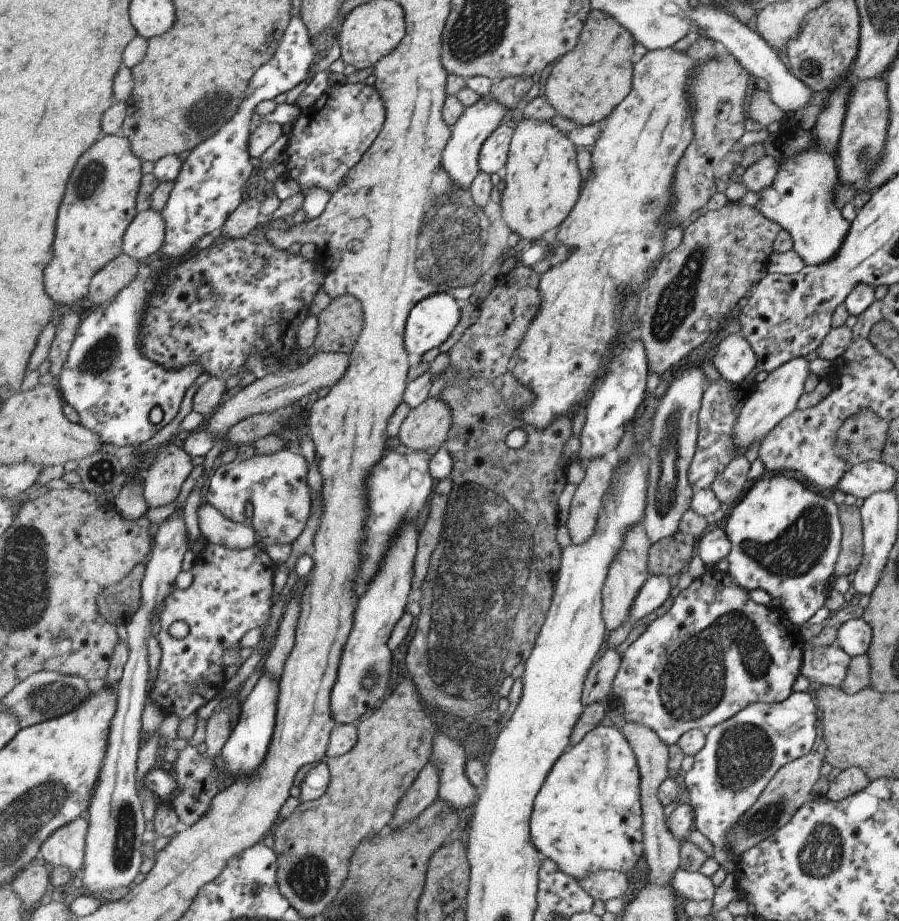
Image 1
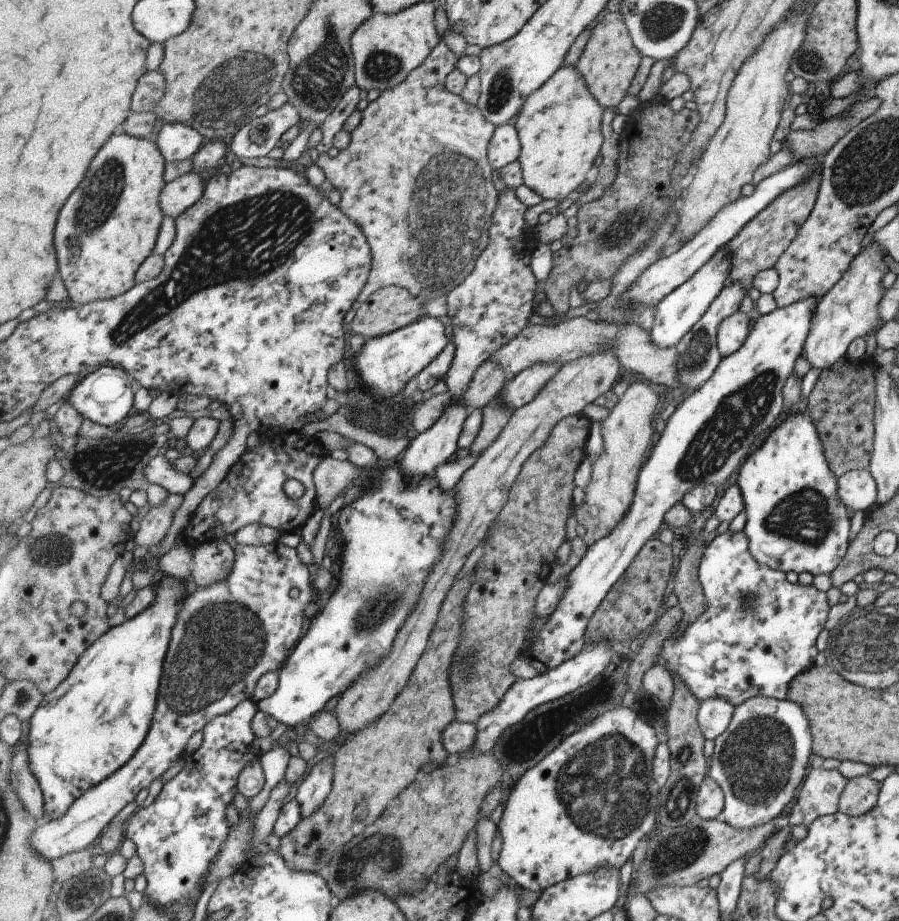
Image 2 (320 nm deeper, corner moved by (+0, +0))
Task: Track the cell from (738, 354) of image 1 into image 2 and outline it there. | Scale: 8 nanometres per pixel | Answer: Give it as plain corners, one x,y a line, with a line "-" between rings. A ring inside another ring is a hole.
735,311
719,322
716,330
716,347
723,357
735,352
747,338
749,332
749,318
741,311

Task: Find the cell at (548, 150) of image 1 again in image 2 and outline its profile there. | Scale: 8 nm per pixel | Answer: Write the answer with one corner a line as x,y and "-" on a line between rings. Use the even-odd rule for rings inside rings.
576,63
565,65
556,72
541,88
538,88
528,99
515,118
514,124
520,134
522,153
519,160
524,170
525,185
539,191
545,198
565,198
575,188
579,188
585,180
594,175
593,168
600,159
603,148
603,112
602,104
593,96
592,90

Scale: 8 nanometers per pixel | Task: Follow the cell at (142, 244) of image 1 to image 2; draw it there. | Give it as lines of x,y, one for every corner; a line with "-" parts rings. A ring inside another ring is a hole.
189,171
167,184
161,195
161,204
165,217
177,220
188,208
205,198
207,186
201,173

